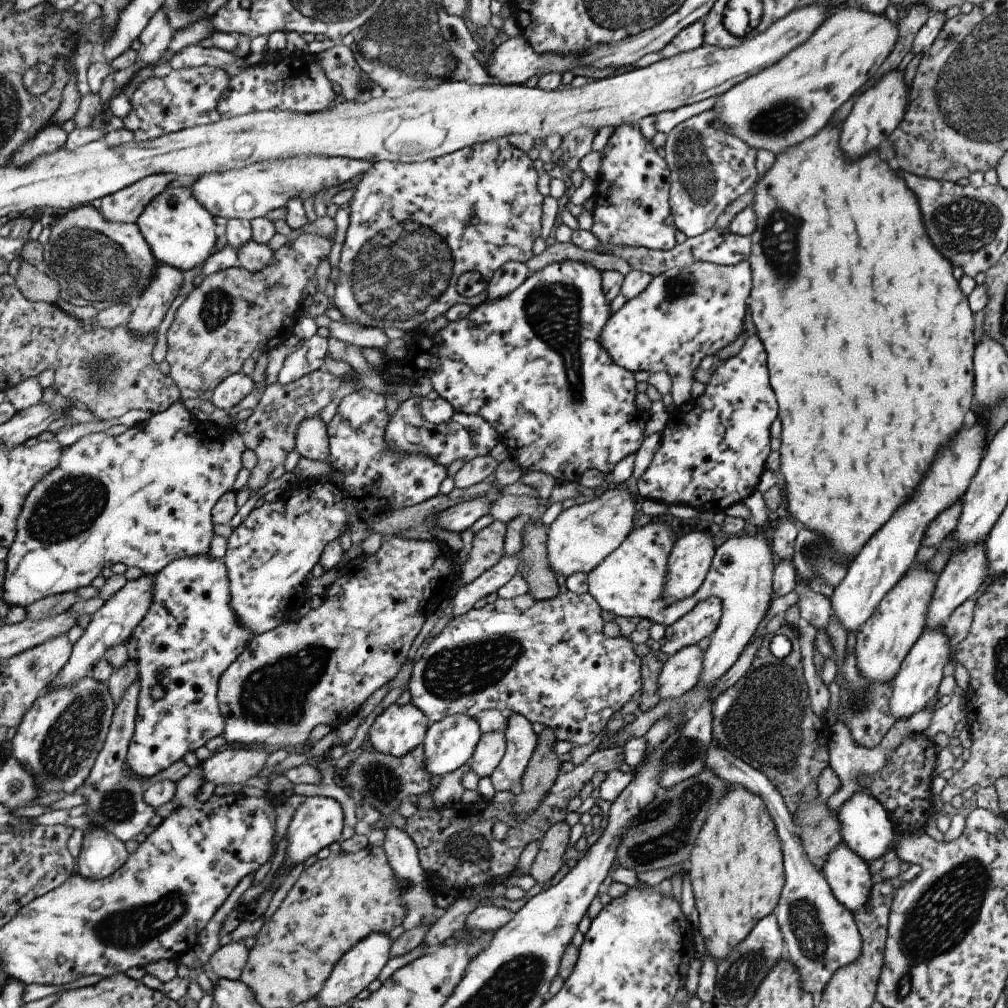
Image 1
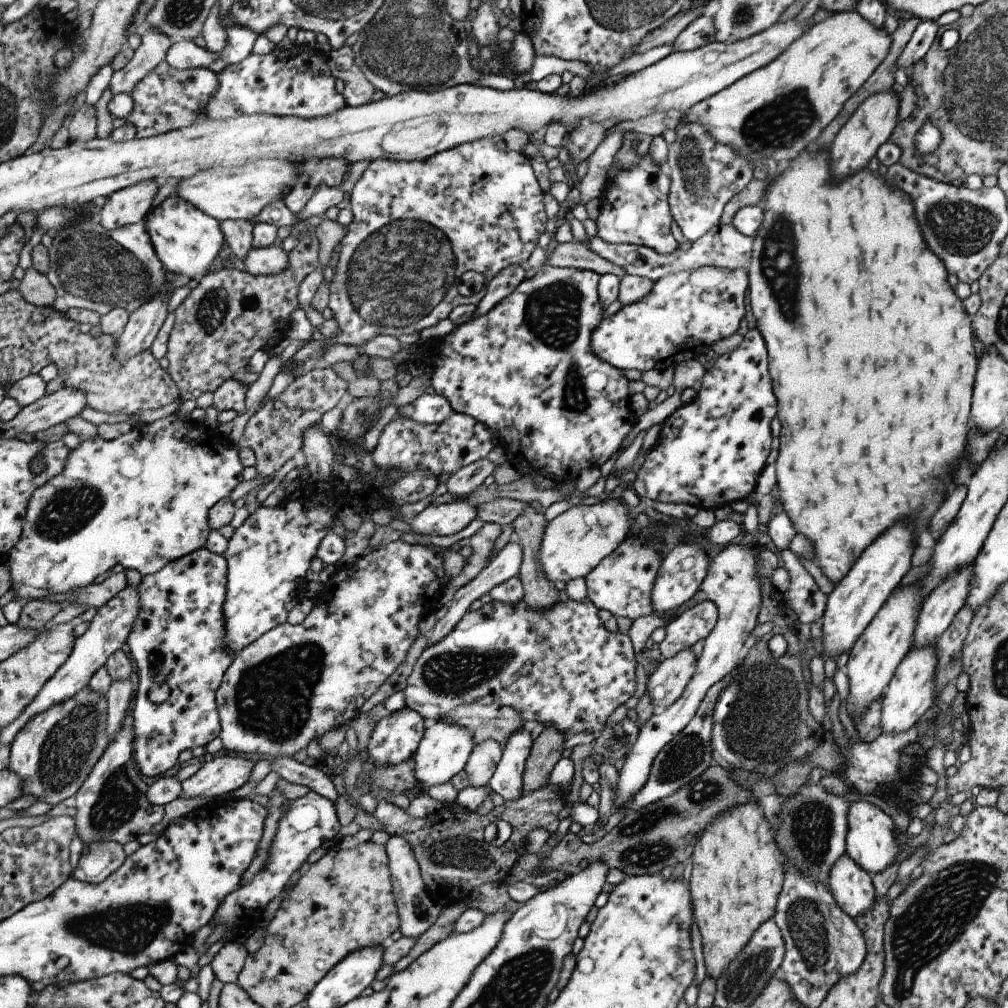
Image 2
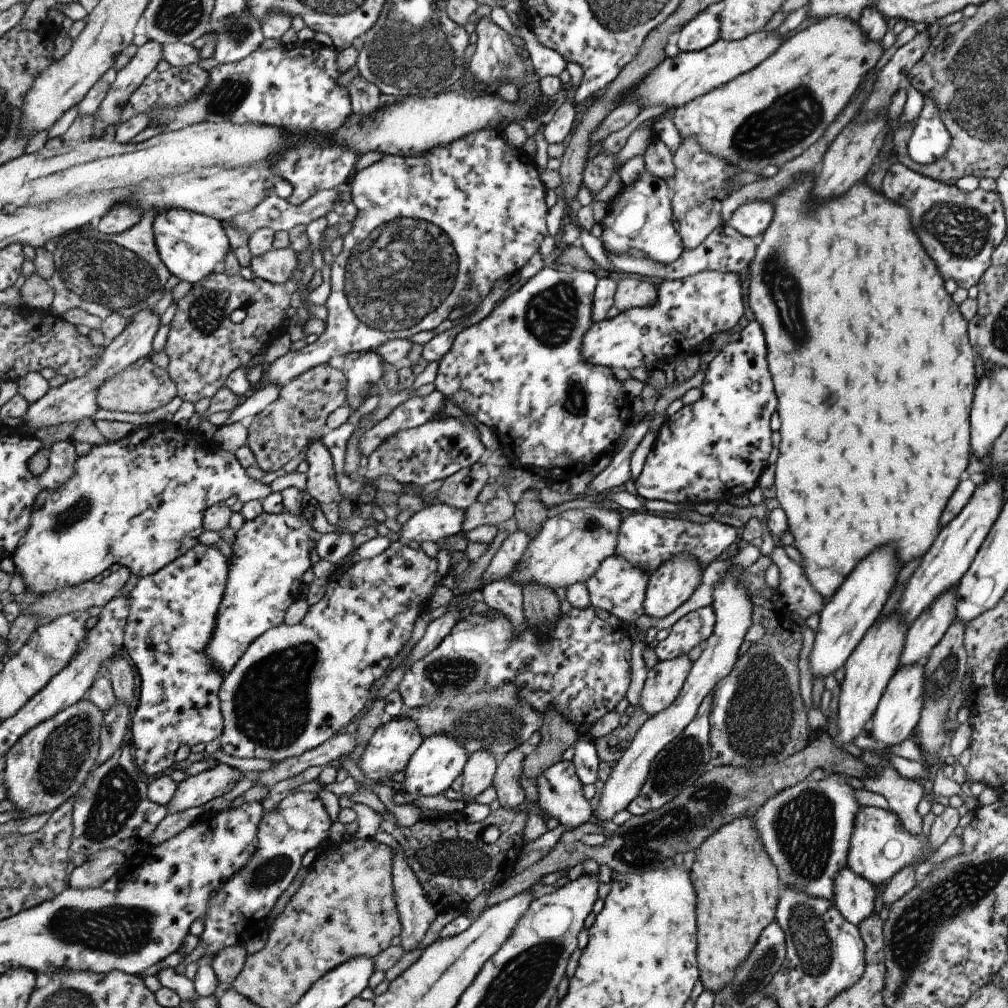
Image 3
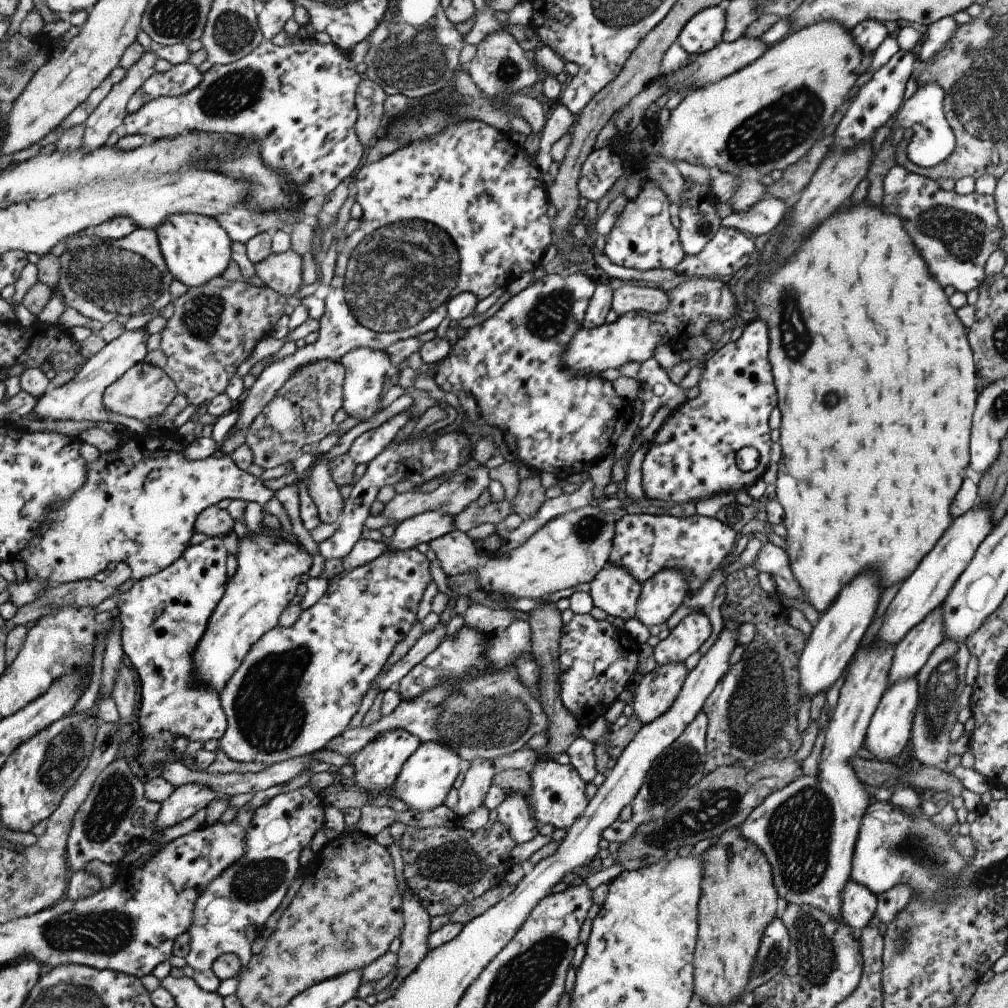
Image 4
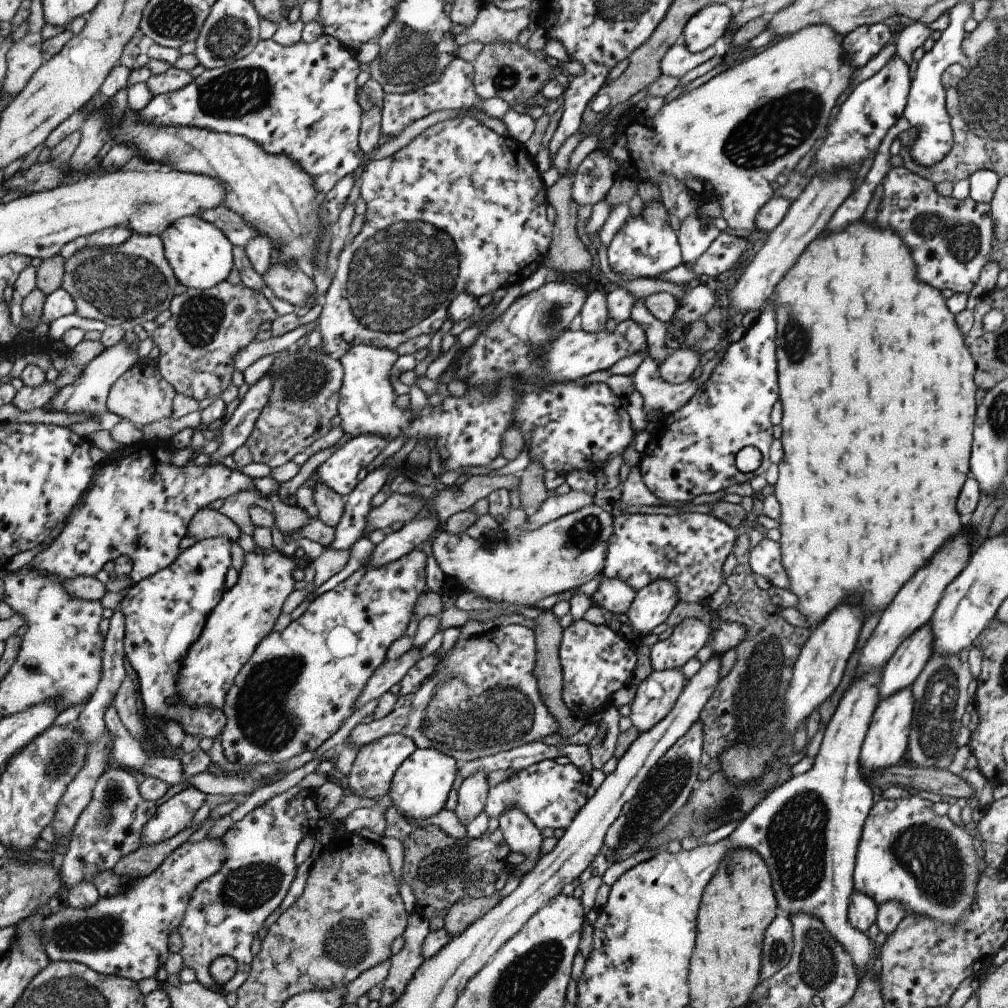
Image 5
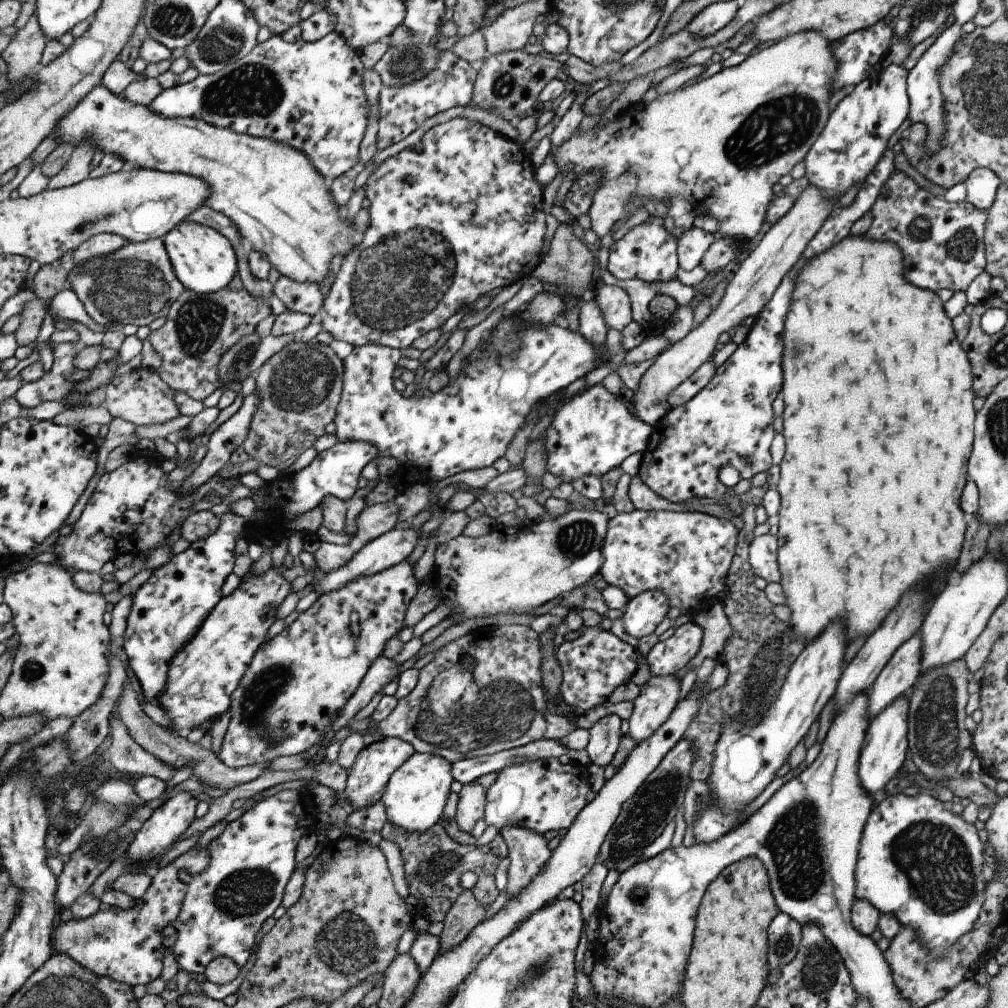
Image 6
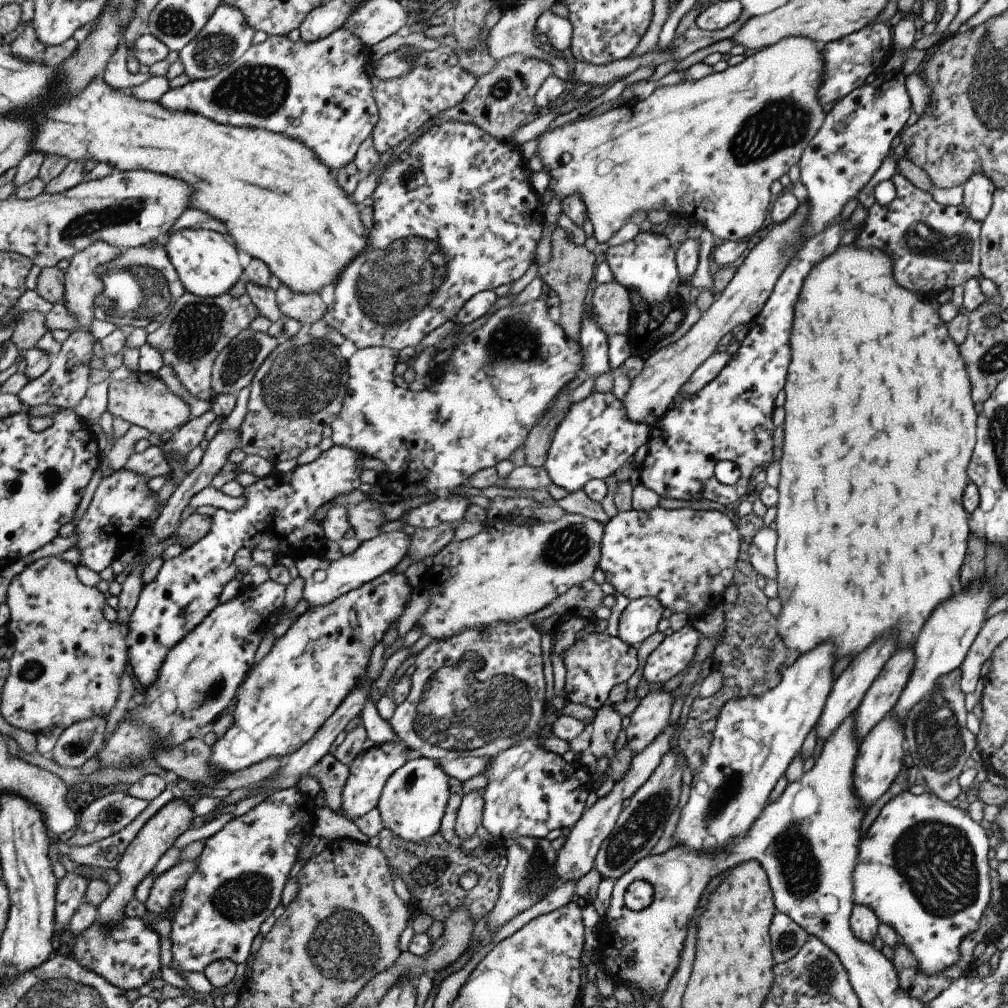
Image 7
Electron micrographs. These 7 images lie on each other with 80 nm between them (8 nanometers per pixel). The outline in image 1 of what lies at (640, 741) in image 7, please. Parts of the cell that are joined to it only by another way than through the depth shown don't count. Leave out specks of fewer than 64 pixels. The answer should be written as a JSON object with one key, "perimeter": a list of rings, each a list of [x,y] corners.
{"perimeter":[[[689,645],[672,654],[660,668],[658,695],[661,699],[672,699],[688,691],[700,677],[704,650]]]}

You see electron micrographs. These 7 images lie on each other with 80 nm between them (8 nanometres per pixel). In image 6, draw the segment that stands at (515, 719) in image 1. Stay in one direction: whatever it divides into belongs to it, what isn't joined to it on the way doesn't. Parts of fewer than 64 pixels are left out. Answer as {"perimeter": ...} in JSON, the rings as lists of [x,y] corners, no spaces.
{"perimeter":[[[517,825],[501,827],[499,834],[506,844],[509,867],[506,875],[507,901],[518,895],[533,876],[535,876],[543,863],[551,854],[546,845],[547,840],[534,830]]]}

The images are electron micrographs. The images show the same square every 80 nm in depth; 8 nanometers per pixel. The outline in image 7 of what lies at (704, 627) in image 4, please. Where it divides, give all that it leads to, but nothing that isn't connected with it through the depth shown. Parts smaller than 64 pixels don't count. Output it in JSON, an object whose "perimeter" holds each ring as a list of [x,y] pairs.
{"perimeter":[[[689,623],[664,637],[646,658],[642,677],[650,686],[662,685],[689,664],[701,635]]]}

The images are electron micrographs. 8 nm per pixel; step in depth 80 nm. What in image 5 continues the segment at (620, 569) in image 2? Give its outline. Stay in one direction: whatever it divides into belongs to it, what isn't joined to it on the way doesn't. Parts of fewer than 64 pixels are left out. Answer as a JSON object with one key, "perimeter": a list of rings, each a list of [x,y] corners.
{"perimeter":[[[602,572],[598,577],[599,584],[596,591],[589,596],[592,604],[612,615],[626,614],[634,599],[634,590],[620,578],[607,578]]]}

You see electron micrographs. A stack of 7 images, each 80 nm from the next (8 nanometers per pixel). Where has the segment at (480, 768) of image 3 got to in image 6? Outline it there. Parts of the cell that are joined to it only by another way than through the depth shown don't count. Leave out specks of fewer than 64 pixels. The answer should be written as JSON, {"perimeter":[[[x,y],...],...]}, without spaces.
{"perimeter":[[[473,781],[462,785],[459,796],[458,813],[455,820],[460,830],[470,834],[473,826],[483,816],[486,789],[479,784],[479,781]]]}

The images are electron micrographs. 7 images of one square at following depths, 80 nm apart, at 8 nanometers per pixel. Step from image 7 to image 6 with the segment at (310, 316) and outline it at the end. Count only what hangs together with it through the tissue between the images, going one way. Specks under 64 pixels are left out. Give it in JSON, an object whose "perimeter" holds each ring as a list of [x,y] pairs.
{"perimeter":[[[283,274],[273,284],[274,294],[285,304],[287,310],[319,316],[324,305],[319,284],[313,281],[302,283]]]}

